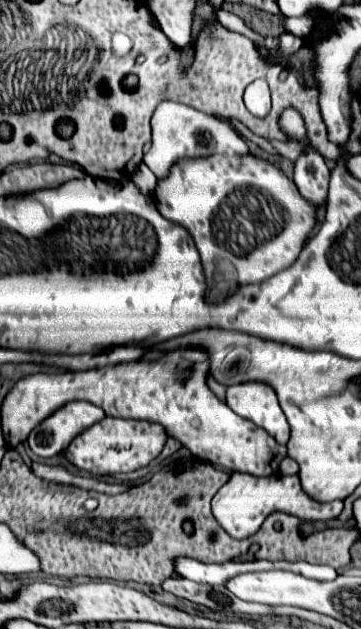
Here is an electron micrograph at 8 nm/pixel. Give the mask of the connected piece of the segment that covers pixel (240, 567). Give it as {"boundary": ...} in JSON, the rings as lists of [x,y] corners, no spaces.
{"boundary":[[[177,558],[175,570],[177,570],[179,576],[185,576],[185,578],[189,578],[193,582],[221,586],[229,579],[243,573],[261,572],[261,570],[281,570],[279,566],[283,566],[283,562],[287,562],[287,560],[277,562],[269,560],[238,562],[231,560],[223,564],[206,564],[191,560],[191,558]]]}

